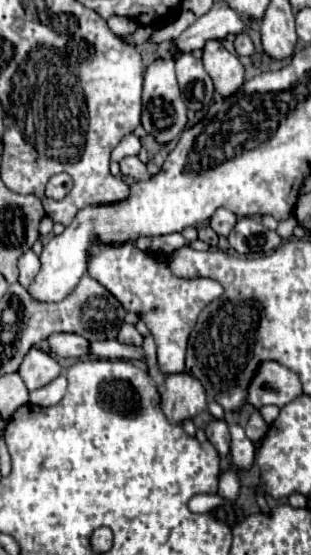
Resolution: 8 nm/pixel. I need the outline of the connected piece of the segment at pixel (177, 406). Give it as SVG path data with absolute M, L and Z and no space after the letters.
M173 373L165 379L161 407L169 421L181 423L183 419L195 417L207 407L207 395L201 383L193 379L193 375Z

